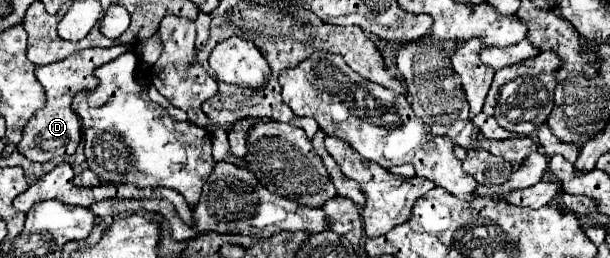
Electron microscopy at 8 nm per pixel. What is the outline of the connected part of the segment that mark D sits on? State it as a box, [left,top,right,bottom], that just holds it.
[18,44,132,164]

